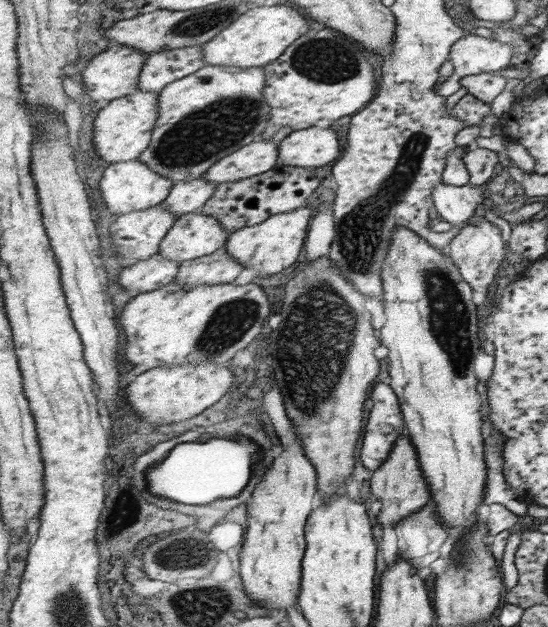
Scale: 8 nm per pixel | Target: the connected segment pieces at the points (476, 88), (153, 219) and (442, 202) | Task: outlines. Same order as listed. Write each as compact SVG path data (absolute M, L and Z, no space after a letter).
M497 72L471 74L461 78L461 86L466 88L467 94L475 95L477 98L491 104L509 84L509 79L505 74Z
M161 205L153 206L147 210L131 211L128 214L123 214L109 228L111 242L115 245L117 254L115 260L117 263L122 267L128 267L158 254L161 249L161 242L168 236L177 220L178 216L174 216L169 210L164 210Z
M444 182L438 185L433 194L437 218L452 226L465 226L485 202L485 186L451 187Z

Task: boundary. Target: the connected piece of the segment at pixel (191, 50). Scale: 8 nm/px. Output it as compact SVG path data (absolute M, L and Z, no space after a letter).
M203 45L150 54L141 72L138 90L161 92L168 84L201 70L205 65Z

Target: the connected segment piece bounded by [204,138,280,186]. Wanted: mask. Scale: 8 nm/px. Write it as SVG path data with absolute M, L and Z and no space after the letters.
M258 138L222 158L208 170L204 178L218 186L227 182L239 182L274 169L279 158L280 143Z

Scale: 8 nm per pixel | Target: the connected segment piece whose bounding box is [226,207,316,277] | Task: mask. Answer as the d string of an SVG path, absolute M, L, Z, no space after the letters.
M302 207L293 212L277 214L260 225L245 226L232 232L226 248L230 256L241 261L245 268L255 269L259 276L277 274L299 260L315 213L313 208Z

